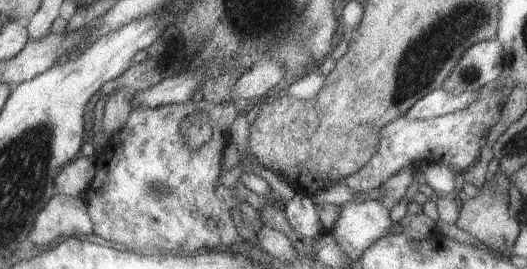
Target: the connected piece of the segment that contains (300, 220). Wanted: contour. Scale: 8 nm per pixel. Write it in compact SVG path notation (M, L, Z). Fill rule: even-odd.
M295 192L285 203L284 217L293 231L310 241L317 234L324 232L316 212L316 205L311 197L301 196Z

